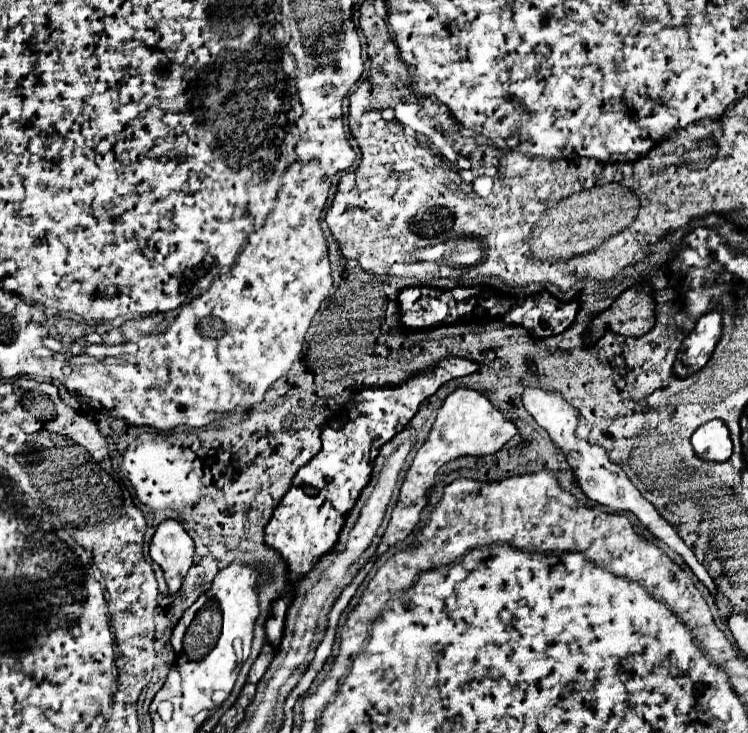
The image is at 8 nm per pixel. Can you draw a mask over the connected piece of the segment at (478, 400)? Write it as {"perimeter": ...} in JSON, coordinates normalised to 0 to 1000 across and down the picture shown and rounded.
{"perimeter":[[[612,529],[610,535],[604,535],[591,557],[586,559],[586,570],[570,598],[570,603],[559,611],[545,644],[543,644],[543,652],[540,652],[540,660],[535,666],[535,677],[532,677],[532,688],[529,693],[524,696],[524,707],[519,712],[519,720],[503,748],[503,756],[492,764],[492,769],[479,780],[473,797],[468,797],[460,808],[457,808],[457,816],[468,816],[473,810],[473,802],[480,799],[489,787],[489,783],[495,780],[495,775],[500,772],[503,761],[508,761],[524,742],[529,739],[537,739],[561,712],[561,701],[564,701],[564,693],[572,688],[572,671],[578,668],[578,660],[580,660],[580,649],[586,644],[588,636],[594,636],[596,630],[602,628],[610,628],[615,622],[650,622],[650,619],[660,619],[666,617],[687,592],[690,592],[690,581],[676,573],[666,557],[660,557],[652,543],[636,532],[626,532],[626,529]]]}

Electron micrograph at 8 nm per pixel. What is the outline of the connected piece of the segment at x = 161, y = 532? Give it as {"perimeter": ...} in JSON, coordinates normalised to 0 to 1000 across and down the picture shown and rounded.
{"perimeter":[[[219,709],[203,734],[201,759],[219,778],[227,813],[235,813],[241,805],[243,791],[257,772],[257,756],[259,739],[241,712]]]}

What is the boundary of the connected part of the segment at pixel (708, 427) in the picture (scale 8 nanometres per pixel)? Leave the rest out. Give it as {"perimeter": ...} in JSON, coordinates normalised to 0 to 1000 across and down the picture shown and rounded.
{"perimeter":[[[949,573],[939,578],[922,598],[922,606],[936,628],[971,630],[979,619],[979,600],[965,573]]]}

